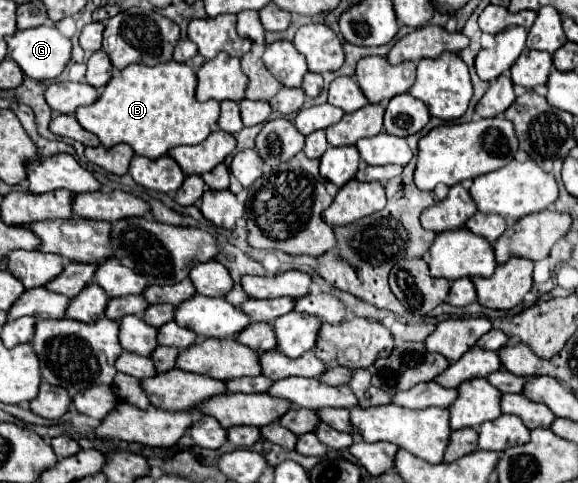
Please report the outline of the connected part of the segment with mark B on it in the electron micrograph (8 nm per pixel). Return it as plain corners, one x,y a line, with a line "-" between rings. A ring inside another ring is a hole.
175,60
157,66
131,64
113,74
113,78
107,82
103,94
97,98
95,104
77,110
77,120
85,130
93,132
103,146
115,146
119,142
125,142
135,150
135,154
155,160
175,146
203,142
215,128
219,120
219,102
215,100
199,102
195,98
195,86
197,86
195,72
187,64
179,64

